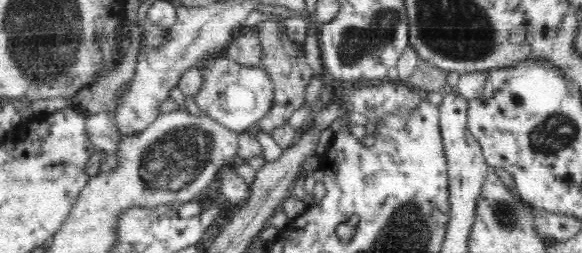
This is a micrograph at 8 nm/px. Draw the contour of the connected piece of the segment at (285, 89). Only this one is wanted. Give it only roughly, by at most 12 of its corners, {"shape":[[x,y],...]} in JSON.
{"shape":[[278,20],[255,26],[274,105],[246,131],[269,133],[305,104],[304,44]]}

